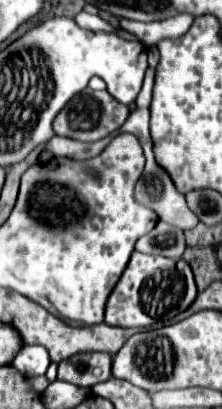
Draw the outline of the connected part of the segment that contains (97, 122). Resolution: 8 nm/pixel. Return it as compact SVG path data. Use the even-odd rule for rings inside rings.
M84 88L58 112L58 116L54 118L54 132L58 136L66 136L66 138L80 140L80 142L96 142L108 136L110 132L118 130L128 118L128 114L130 114L130 108L114 100L106 90L98 92L92 88Z

